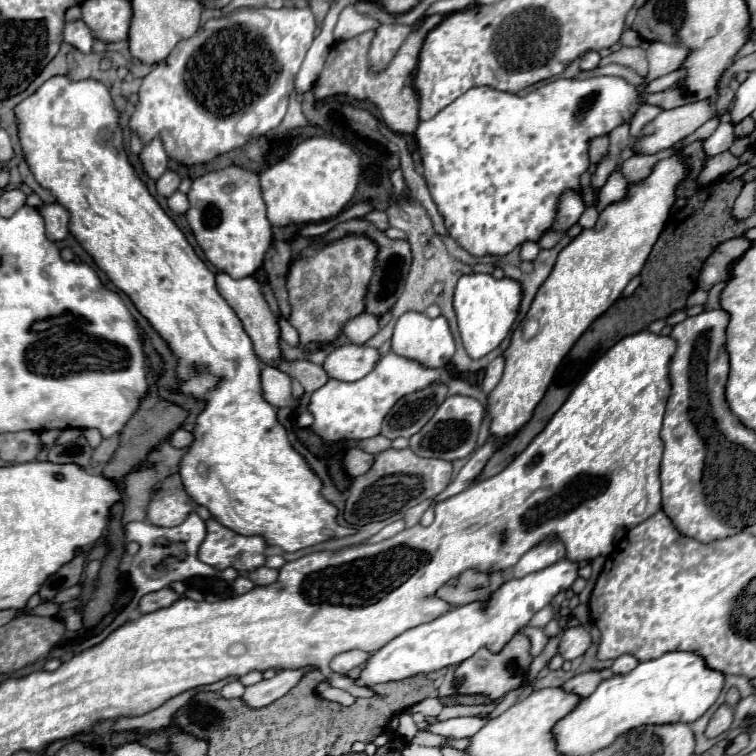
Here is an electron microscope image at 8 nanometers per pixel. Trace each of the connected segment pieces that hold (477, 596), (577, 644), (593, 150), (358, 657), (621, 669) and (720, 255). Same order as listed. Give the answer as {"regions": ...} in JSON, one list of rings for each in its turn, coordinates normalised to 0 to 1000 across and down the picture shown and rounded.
{"regions":[[[[619,754],[606,765],[598,765],[595,770],[590,770],[582,780],[579,788],[595,799],[611,802],[611,799],[622,799],[627,794],[643,796],[648,791],[648,786],[667,772],[667,762],[664,757],[632,757],[632,754]]],[[[757,828],[746,836],[743,849],[741,849],[741,868],[746,873],[759,873],[770,868],[783,852],[780,836],[772,828]]],[[[794,180],[794,183],[786,183],[780,188],[780,212],[783,212],[783,217],[791,217],[802,206],[804,190],[807,190],[804,180]]],[[[463,860],[463,862],[452,862],[452,865],[447,865],[444,870],[439,870],[437,884],[439,884],[439,889],[444,889],[444,892],[458,892],[458,889],[463,889],[466,884],[481,878],[484,873],[487,873],[487,865],[484,865],[484,862],[479,862],[479,860]]],[[[825,865],[825,868],[820,868],[820,870],[812,873],[812,878],[810,878],[810,889],[812,889],[812,892],[831,892],[831,889],[839,886],[844,878],[847,878],[847,876],[844,876],[839,868]]],[[[966,315],[944,328],[944,333],[934,341],[926,368],[923,368],[923,381],[939,384],[944,376],[958,373],[966,368],[966,349],[976,344],[987,331],[992,320],[987,315]]]]}

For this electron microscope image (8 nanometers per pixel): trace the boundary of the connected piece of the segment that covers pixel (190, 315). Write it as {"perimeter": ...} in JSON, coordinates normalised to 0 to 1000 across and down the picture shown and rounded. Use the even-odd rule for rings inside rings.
{"perimeter":[[[77,98],[61,106],[42,127],[21,138],[19,153],[32,212],[48,241],[66,251],[74,267],[90,275],[95,312],[124,341],[130,354],[172,392],[185,415],[196,421],[238,474],[235,497],[241,500],[241,519],[275,529],[270,545],[259,556],[257,587],[238,614],[238,630],[249,656],[259,667],[272,669],[278,680],[304,701],[325,709],[349,709],[354,720],[370,722],[376,730],[392,730],[437,712],[468,706],[466,698],[444,693],[447,675],[423,653],[423,632],[384,590],[378,569],[365,553],[365,540],[349,529],[344,513],[347,479],[336,468],[333,450],[323,439],[312,413],[286,384],[283,360],[259,339],[241,304],[214,278],[172,217],[164,196],[159,151],[146,119],[122,103],[93,106]],[[257,481],[272,489],[259,492]]]}

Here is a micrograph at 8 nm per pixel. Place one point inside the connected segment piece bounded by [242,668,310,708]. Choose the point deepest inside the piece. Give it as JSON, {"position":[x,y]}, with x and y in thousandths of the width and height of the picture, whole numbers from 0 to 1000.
{"position":[351,915]}

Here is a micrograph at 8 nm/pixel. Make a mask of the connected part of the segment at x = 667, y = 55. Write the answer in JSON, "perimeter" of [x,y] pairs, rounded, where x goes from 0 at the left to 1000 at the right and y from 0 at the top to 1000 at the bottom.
{"perimeter":[[[862,56],[860,63],[854,66],[857,82],[860,82],[860,95],[857,95],[857,106],[865,106],[870,101],[878,101],[889,93],[897,93],[907,74],[913,71],[913,66],[907,61],[899,58],[876,58],[876,56]]]}

